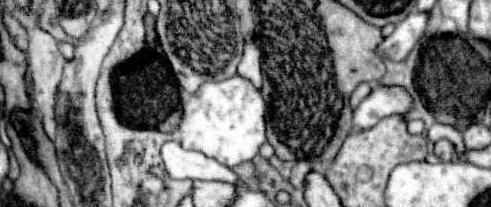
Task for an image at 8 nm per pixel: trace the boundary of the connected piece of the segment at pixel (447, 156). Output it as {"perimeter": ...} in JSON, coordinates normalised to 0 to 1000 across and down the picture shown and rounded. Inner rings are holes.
{"perimeter":[[[892,676],[884,696],[884,734],[900,783],[916,783],[925,763],[925,705],[916,676]]]}

